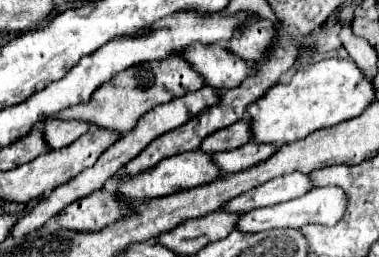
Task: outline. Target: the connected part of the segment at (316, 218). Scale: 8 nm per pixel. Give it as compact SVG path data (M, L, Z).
M318 187L318 189L310 189L306 195L302 195L298 199L290 199L286 203L278 203L278 205L270 205L270 207L252 209L252 211L240 215L236 229L242 233L256 233L256 231L266 231L266 229L276 229L276 227L300 229L302 225L308 225L308 223L334 225L334 223L338 223L338 219L342 219L344 209L346 209L346 195L340 187Z

